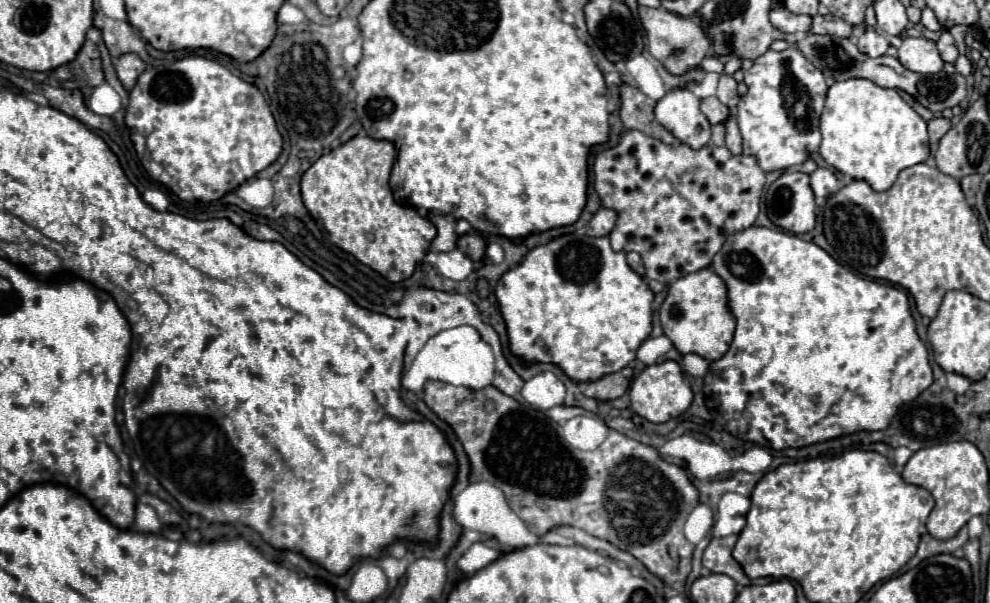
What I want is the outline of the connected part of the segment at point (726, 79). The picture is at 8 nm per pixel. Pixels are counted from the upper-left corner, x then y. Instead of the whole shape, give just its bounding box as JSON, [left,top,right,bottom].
[717,75,739,109]

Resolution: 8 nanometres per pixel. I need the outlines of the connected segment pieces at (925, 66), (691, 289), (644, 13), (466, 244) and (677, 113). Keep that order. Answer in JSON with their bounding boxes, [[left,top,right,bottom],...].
[[897,37,943,75],[661,269,735,361],[639,7,711,75],[457,235,487,263],[655,87,711,149]]

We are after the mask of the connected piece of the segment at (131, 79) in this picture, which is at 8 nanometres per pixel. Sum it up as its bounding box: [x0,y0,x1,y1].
[113,53,145,91]

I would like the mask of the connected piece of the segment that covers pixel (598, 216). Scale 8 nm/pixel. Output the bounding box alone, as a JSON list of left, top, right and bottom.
[587,209,617,237]

